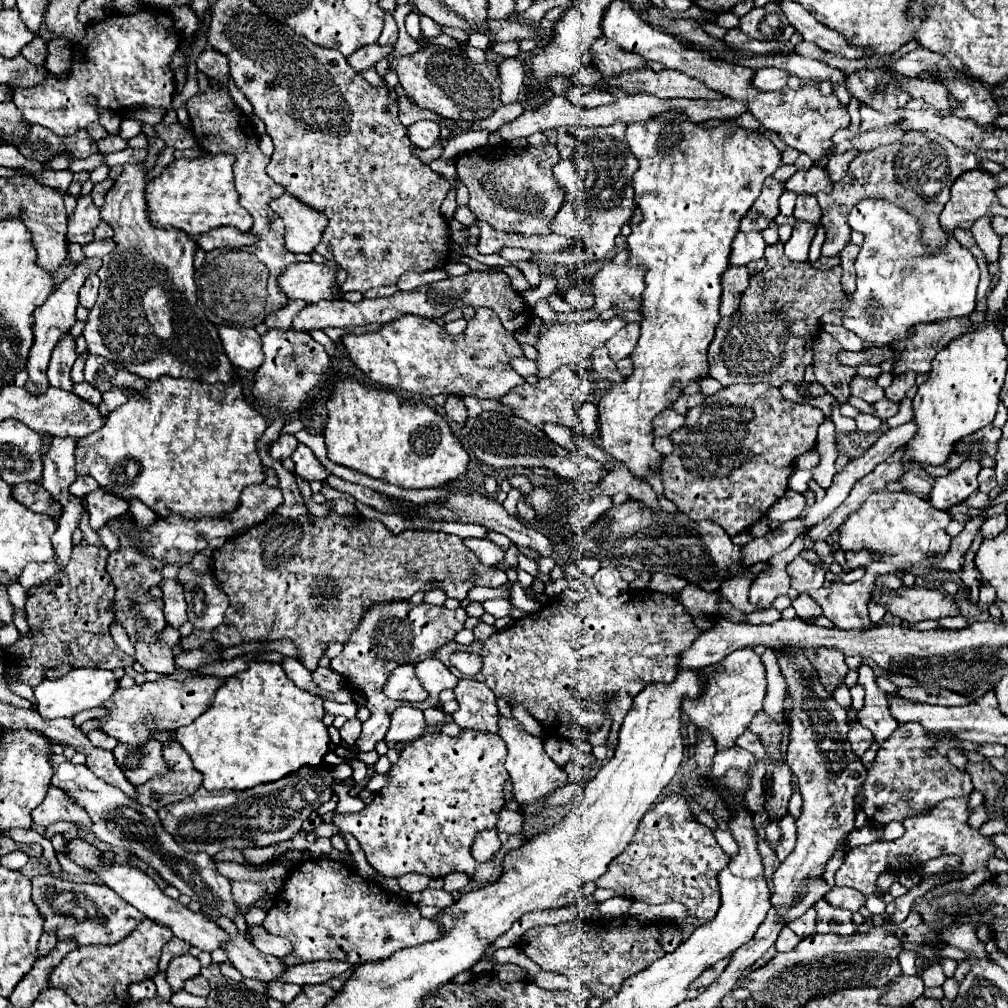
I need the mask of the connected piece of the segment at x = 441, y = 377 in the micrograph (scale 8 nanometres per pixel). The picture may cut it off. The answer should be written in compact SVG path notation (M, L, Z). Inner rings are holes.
M479 308L467 328L457 335L447 334L435 320L405 314L377 332L349 332L341 338L341 342L353 364L373 382L391 390L419 394L423 398L431 398L435 394L501 398L511 388L525 382L525 378L509 366L513 356L521 356L521 348L513 334L503 328L495 312L489 308Z

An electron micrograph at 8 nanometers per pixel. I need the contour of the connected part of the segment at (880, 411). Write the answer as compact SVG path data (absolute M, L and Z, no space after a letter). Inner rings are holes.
M887 398L875 402L873 406L875 406L875 414L877 414L881 420L887 420L887 418L891 418L891 416L895 416L895 414L899 412L899 404L897 404L897 402L891 402L891 400L887 400Z

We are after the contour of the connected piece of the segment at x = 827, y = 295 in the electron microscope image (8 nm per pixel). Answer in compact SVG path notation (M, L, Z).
M783 242L767 246L765 258L767 266L751 276L749 286L743 292L739 312L719 320L717 334L709 346L709 376L715 378L721 386L731 386L737 382L765 382L779 388L787 380L799 384L799 380L803 380L805 368L815 360L813 344L823 326L821 316L833 308L843 306L845 302L845 290L841 288L841 268L819 270L809 262L791 262L783 254Z

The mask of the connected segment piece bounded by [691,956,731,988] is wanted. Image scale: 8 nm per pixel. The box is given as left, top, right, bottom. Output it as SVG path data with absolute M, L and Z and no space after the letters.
M727 956L727 958L723 958L723 960L719 960L717 964L713 964L711 968L707 968L705 972L701 972L699 974L699 978L695 980L695 984L691 984L691 988L707 988L725 968L727 968L727 964L729 964L729 960L731 960L731 956Z

